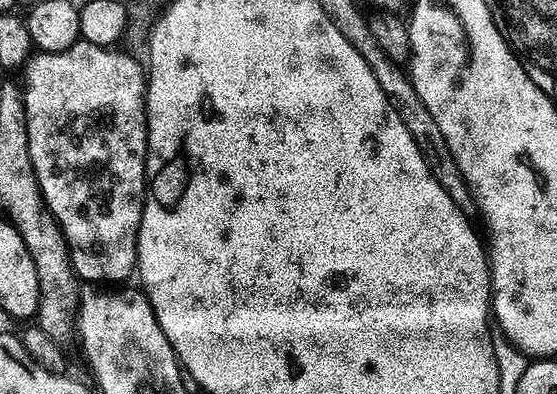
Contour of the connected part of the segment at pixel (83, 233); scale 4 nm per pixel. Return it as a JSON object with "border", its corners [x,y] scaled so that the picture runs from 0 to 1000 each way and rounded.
{"border":[[[149,99],[135,104],[124,124],[110,135],[75,135],[66,132],[52,145],[50,162],[39,178],[39,234],[43,241],[43,279],[47,282],[47,322],[50,325],[50,350],[54,353],[54,404],[61,414],[61,434],[65,452],[72,467],[72,482],[79,497],[79,513],[86,520],[86,533],[97,546],[97,556],[108,569],[108,581],[115,589],[115,604],[122,609],[122,635],[129,650],[129,673],[136,680],[136,701],[151,718],[172,718],[165,713],[215,713],[208,718],[223,718],[230,701],[239,701],[244,678],[244,599],[251,584],[251,558],[255,556],[255,536],[259,533],[259,495],[262,487],[262,442],[266,434],[266,292],[262,284],[262,175],[257,162],[251,165],[241,147],[214,135],[217,127],[208,119],[189,119],[185,114],[171,114],[169,109],[154,109]]]}

